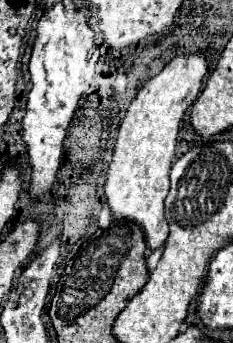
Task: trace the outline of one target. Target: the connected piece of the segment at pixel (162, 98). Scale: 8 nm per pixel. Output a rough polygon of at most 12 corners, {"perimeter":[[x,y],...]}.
{"perimeter":[[180,55],[148,79],[106,173],[114,219],[164,247],[186,109],[208,73]]}

